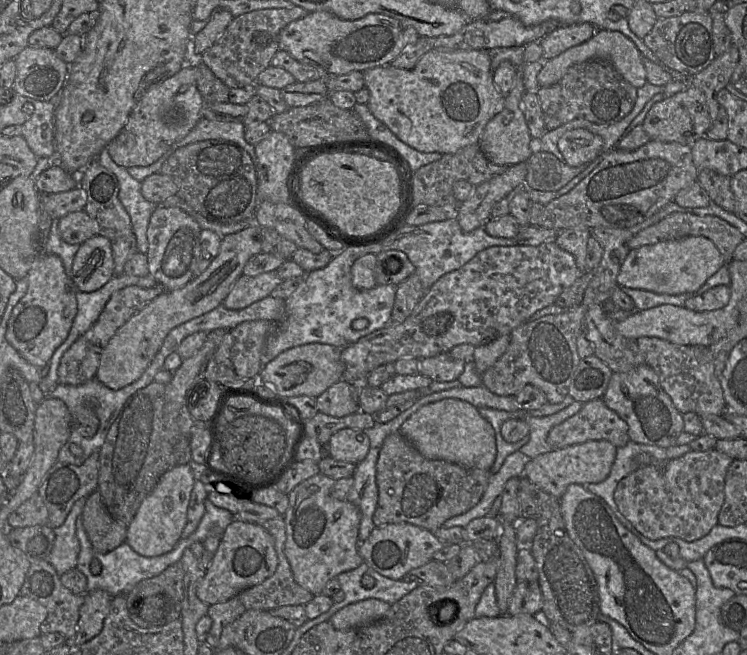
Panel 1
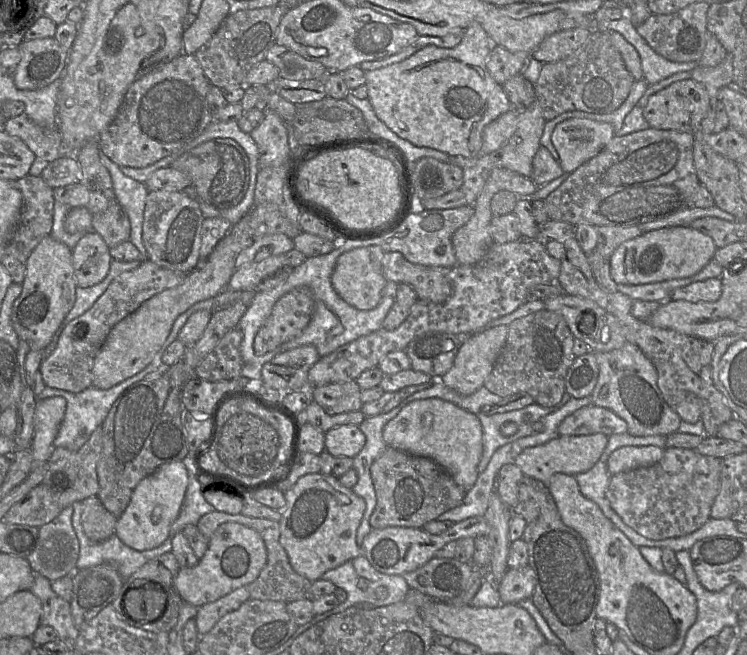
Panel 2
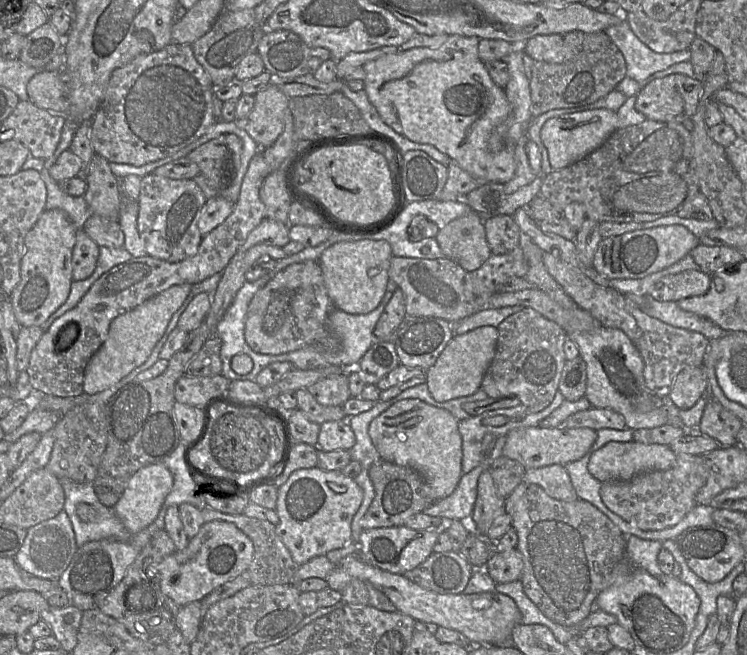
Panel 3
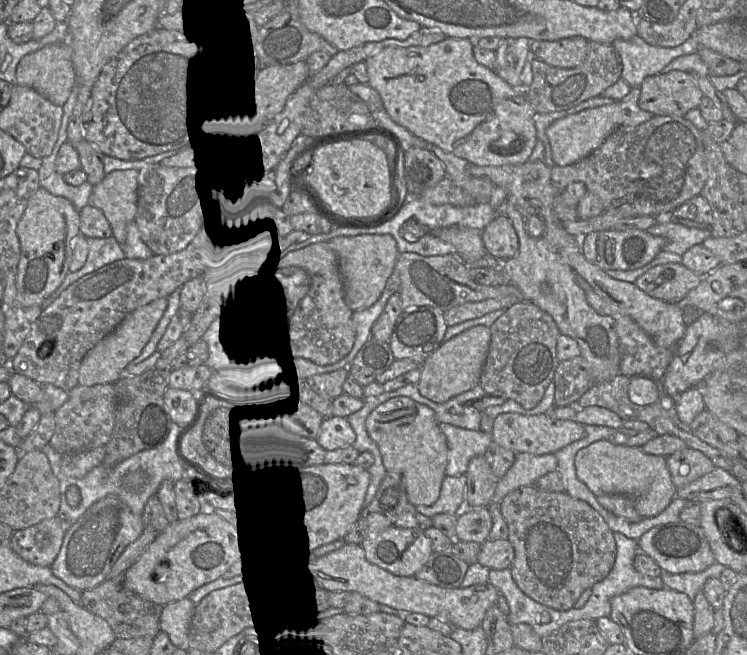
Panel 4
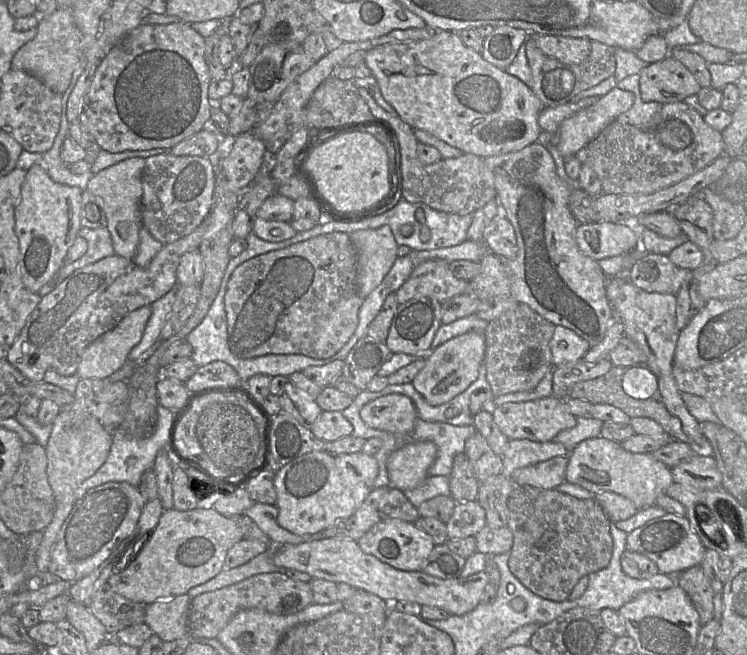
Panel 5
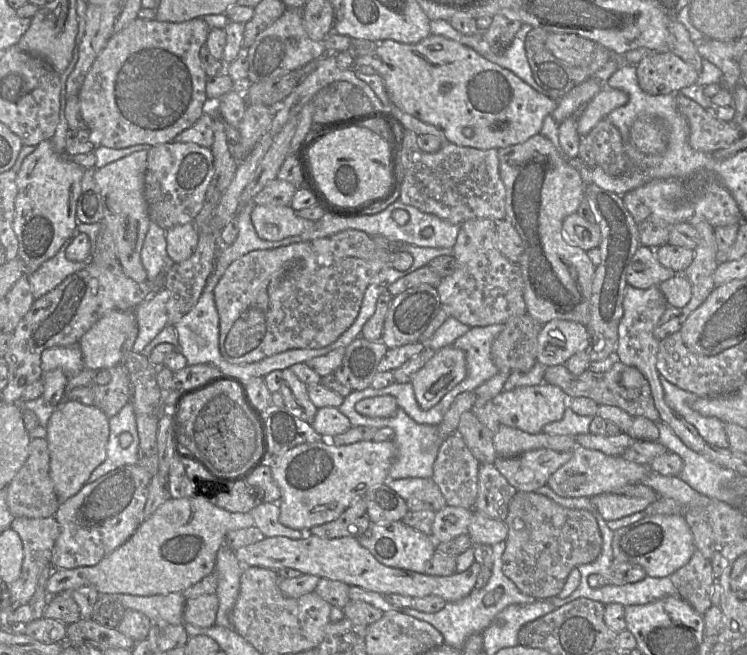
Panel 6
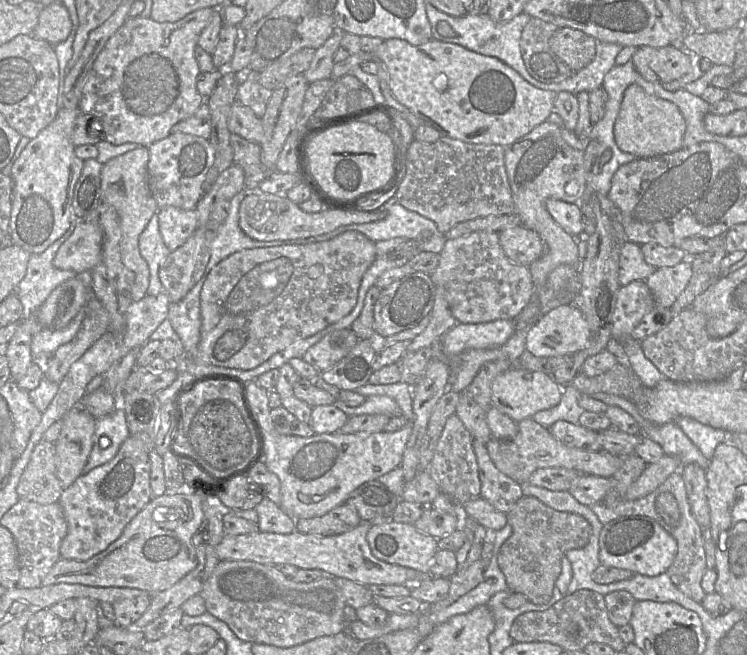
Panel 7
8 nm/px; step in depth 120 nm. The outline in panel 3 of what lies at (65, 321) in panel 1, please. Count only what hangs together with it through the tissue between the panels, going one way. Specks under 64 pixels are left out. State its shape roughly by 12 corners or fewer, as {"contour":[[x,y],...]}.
{"contour":[[45,209],[24,239],[10,296],[21,327],[68,298],[77,229]]}

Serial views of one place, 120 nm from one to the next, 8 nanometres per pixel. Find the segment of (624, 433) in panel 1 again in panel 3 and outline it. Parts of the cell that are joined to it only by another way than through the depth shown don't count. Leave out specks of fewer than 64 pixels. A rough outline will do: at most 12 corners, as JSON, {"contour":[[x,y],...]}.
{"contour":[[594,407],[571,415],[566,428],[626,429],[622,415]]}

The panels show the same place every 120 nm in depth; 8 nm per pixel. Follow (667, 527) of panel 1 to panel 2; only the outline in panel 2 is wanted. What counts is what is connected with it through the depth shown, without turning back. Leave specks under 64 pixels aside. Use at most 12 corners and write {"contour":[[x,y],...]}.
{"contour":[[666,448],[612,475],[606,497],[638,534],[684,536],[710,518],[721,459]]}

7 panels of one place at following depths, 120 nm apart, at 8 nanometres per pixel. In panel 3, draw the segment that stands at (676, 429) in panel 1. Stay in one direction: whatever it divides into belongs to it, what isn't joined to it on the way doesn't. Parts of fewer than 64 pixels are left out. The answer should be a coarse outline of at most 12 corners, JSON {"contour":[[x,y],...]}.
{"contour":[[622,330],[567,334],[587,364],[592,407],[626,429],[667,424]]}

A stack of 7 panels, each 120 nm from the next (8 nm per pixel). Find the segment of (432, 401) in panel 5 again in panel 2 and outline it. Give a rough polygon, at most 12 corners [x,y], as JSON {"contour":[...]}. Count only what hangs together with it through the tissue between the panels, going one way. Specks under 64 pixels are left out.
{"contour":[[508,326],[469,336],[439,380],[461,395],[484,386]]}

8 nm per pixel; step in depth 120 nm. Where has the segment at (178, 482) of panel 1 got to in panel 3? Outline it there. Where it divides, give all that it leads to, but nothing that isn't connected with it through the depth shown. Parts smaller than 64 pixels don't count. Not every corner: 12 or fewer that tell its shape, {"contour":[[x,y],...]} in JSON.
{"contour":[[163,463],[133,474],[114,506],[131,535],[156,520],[172,486]]}

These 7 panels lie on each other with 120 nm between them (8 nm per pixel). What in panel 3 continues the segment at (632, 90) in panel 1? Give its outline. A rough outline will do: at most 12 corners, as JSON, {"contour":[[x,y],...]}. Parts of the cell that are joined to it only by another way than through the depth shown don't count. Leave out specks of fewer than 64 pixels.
{"contour":[[605,31],[563,63],[535,61],[533,117],[592,104],[626,77]]}

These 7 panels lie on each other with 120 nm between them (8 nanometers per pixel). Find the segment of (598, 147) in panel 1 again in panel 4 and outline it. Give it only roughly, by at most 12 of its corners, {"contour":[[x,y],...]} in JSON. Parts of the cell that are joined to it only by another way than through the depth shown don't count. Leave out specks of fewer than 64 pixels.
{"contour":[[619,101],[546,128],[555,165],[573,164],[622,125]]}

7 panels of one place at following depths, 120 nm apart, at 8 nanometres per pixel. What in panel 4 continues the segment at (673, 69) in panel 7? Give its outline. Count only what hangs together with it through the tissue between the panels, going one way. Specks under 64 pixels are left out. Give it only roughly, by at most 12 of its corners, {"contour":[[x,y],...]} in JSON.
{"contour":[[693,74],[648,76],[639,108],[685,116],[703,97]]}

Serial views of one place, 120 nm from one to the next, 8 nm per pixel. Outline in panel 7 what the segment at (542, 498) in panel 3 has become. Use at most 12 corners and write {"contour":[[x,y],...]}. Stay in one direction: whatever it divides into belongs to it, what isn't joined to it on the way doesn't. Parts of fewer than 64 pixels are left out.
{"contour":[[522,496],[498,552],[510,591],[550,600],[569,550],[588,544],[580,515]]}

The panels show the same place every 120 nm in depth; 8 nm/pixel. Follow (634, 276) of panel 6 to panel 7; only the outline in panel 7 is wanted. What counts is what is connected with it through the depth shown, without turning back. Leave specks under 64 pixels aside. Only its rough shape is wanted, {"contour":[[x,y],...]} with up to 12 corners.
{"contour":[[630,241],[620,251],[621,286],[645,281],[655,267],[645,261],[640,245]]}

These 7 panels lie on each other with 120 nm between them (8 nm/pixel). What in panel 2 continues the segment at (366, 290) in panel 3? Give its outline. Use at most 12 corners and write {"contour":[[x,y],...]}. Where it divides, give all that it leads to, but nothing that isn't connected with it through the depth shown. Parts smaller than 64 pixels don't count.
{"contour":[[365,246],[338,257],[331,283],[352,307],[371,310],[387,283],[385,251]]}

